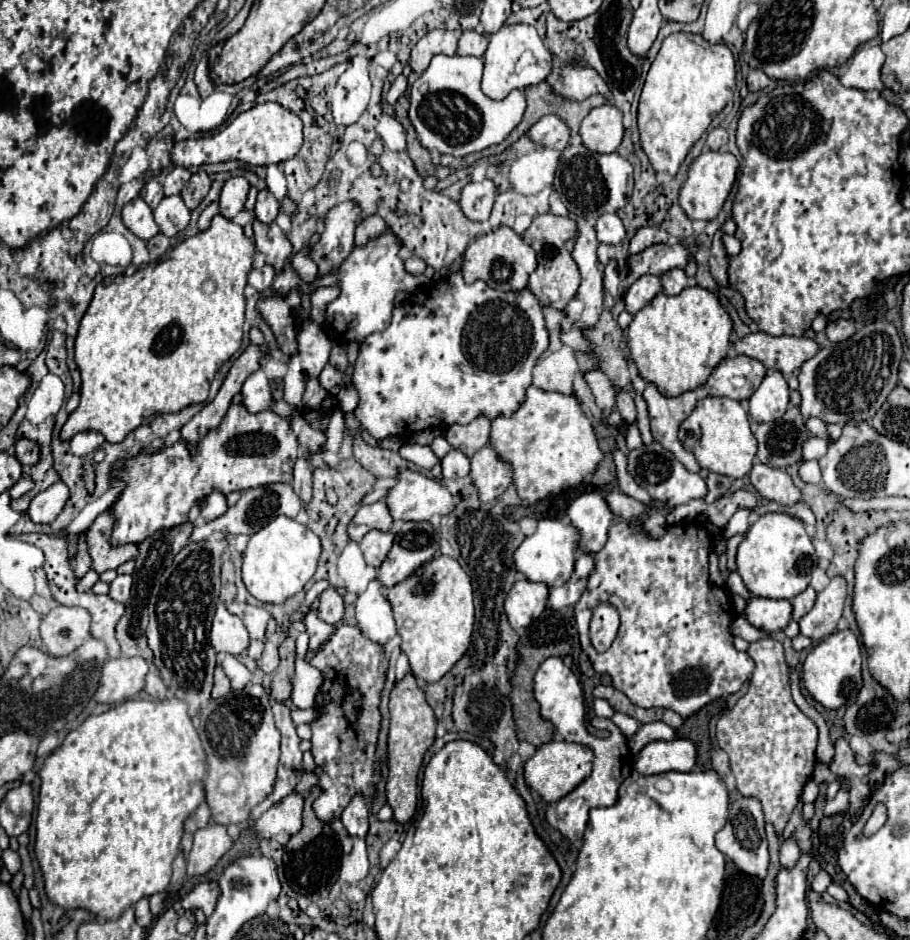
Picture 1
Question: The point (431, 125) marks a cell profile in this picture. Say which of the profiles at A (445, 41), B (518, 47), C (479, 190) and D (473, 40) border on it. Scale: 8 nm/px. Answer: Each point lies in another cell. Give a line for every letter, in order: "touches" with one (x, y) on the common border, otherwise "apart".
A: touches (431, 60)
B: touches (486, 94)
C: apart
D: touches (469, 55)

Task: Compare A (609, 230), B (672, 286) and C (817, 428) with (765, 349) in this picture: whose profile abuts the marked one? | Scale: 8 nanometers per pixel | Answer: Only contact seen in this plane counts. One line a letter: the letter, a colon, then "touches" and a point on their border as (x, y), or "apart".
A: apart
B: apart
C: apart

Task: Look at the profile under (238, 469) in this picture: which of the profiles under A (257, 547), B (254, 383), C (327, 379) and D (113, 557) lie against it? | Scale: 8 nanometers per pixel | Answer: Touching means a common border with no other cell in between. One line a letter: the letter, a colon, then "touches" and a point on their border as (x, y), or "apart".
A: apart
B: touches (254, 412)
C: apart
D: touches (113, 529)

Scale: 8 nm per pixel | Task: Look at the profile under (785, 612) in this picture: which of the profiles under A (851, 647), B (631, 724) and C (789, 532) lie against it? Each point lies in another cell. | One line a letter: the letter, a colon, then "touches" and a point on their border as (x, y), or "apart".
A: apart
B: apart
C: touches (771, 598)

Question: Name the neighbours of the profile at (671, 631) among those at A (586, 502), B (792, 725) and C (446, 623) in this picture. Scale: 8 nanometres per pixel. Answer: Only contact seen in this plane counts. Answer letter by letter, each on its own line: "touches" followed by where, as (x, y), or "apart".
A: touches (607, 537)
B: touches (753, 662)
C: apart

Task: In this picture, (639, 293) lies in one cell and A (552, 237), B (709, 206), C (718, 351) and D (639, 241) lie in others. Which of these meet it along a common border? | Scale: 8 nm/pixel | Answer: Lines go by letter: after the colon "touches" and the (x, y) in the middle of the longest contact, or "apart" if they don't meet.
A: apart
B: apart
C: touches (648, 302)
D: apart

